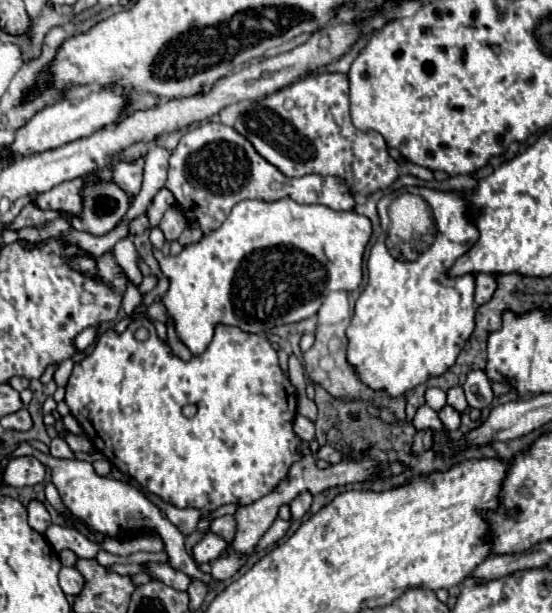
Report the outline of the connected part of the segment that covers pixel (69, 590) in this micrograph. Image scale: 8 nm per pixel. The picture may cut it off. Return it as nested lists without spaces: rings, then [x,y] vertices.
[[[62,568],[60,570],[60,588],[66,596],[78,596],[84,590],[84,576],[76,568]]]

